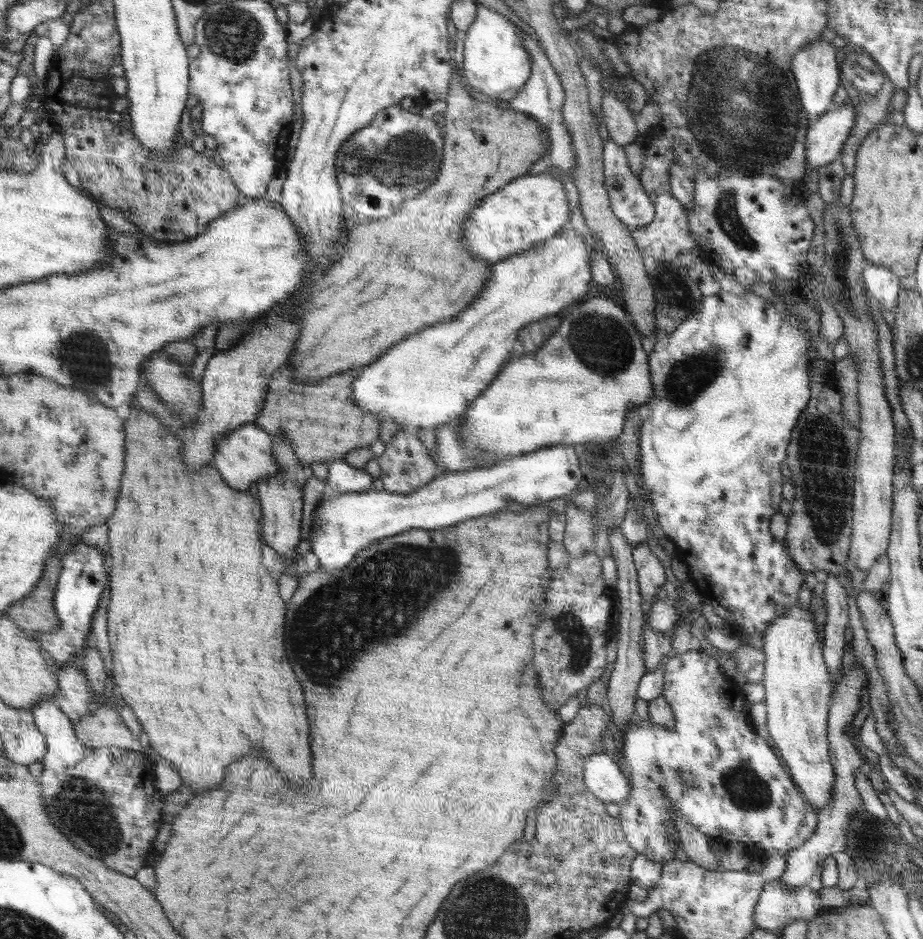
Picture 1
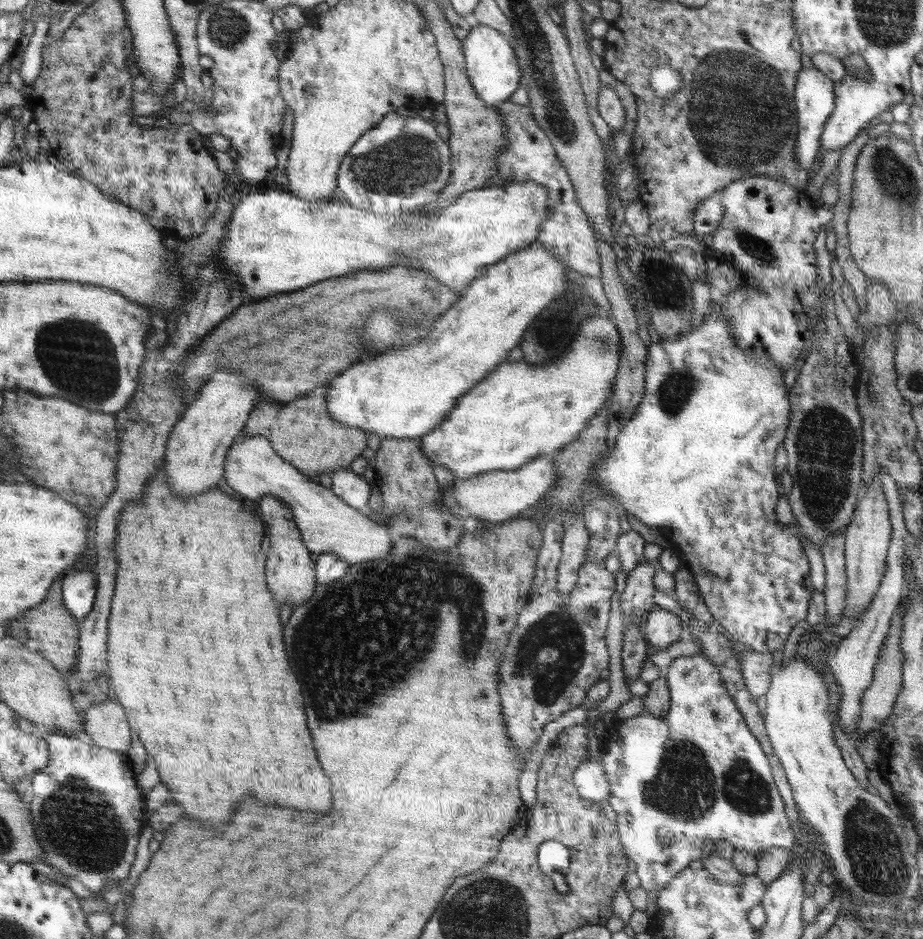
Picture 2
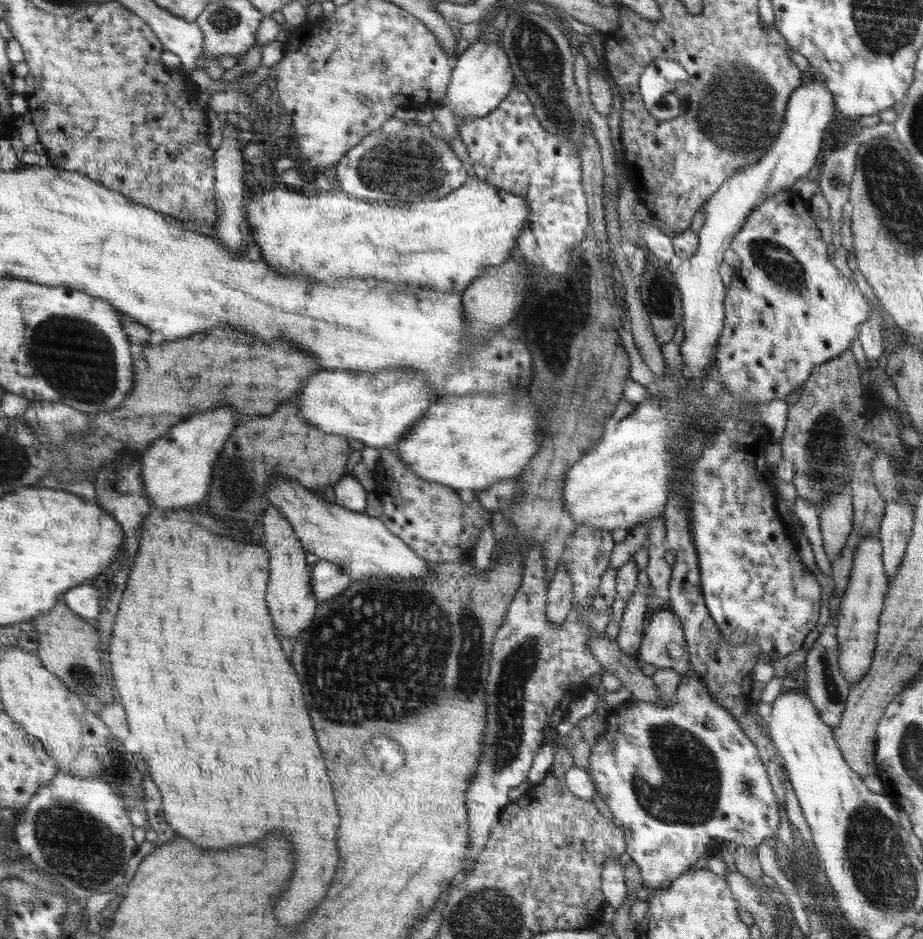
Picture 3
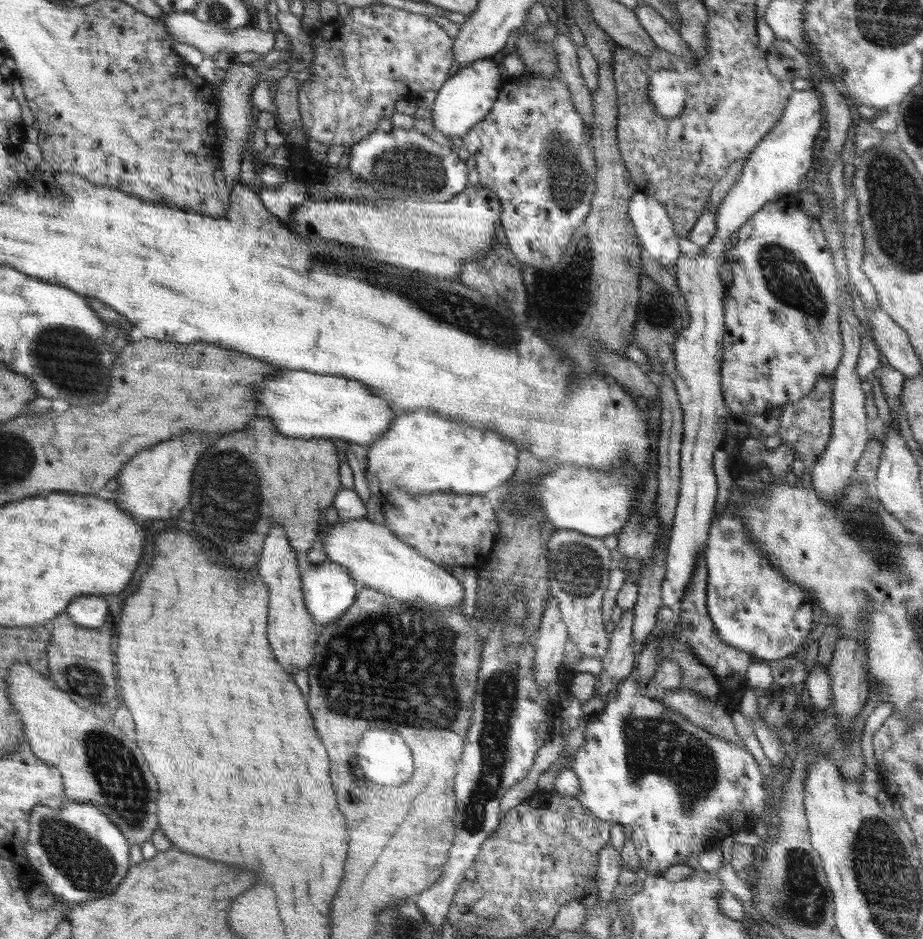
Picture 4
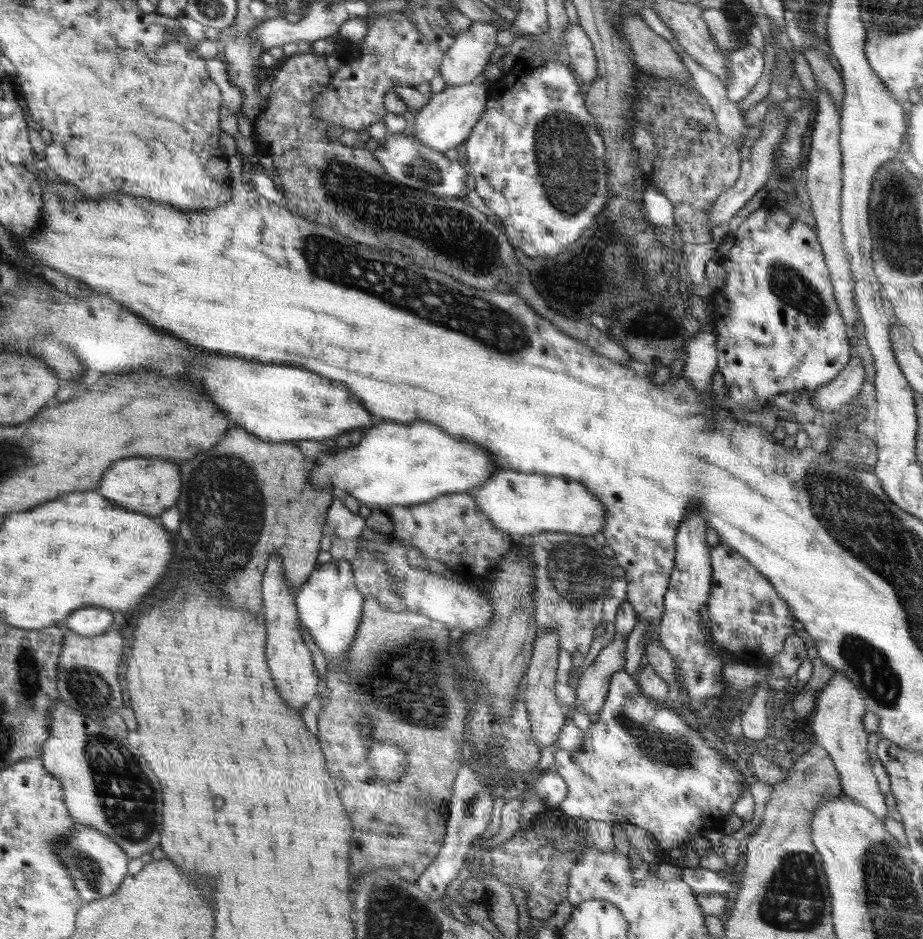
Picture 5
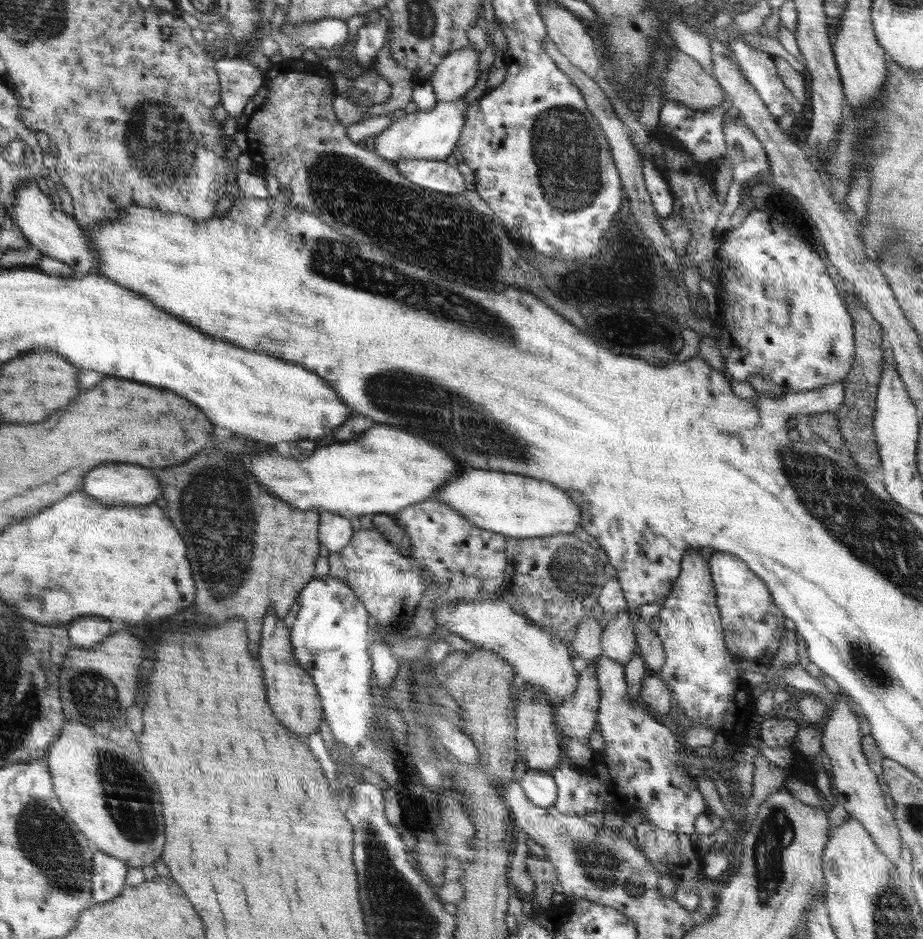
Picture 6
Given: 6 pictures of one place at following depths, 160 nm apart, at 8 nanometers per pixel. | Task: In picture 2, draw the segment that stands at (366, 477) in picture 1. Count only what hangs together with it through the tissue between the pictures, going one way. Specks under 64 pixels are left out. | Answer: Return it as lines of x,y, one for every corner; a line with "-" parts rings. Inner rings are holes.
340,469
331,472
332,490
346,504
368,511
368,497
370,496
370,485
363,475
356,474
348,469

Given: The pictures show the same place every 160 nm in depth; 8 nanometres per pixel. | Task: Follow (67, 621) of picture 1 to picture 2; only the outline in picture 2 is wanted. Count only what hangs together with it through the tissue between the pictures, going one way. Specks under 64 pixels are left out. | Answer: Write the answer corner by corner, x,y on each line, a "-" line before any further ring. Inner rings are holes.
76,568
65,576
64,586
61,588
66,609
78,620
84,620
96,606
96,589
94,570

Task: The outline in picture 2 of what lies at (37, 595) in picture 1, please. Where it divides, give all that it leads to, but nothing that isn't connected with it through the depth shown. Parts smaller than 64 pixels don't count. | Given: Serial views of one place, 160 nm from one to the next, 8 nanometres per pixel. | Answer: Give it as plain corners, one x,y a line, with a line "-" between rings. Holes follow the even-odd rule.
58,578
54,580
54,586
50,588
45,596
46,600
42,600
42,604
37,607
30,608
24,615
19,616
28,629
29,637
32,639
32,646
47,661
52,662
60,674
67,672
72,674
73,668
77,667
77,652
80,651
80,638
78,638
78,624
74,620
74,616
66,609
64,597
61,595
61,588
64,586
64,579

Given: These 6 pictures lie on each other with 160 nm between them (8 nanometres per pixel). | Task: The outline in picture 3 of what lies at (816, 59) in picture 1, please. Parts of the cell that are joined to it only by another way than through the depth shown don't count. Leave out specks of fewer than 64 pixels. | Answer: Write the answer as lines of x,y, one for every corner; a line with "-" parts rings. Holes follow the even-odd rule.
807,80
807,83
801,83
788,99
782,127
774,137
772,147
768,147
756,164
736,171
714,192
705,206
704,225
697,233
696,254
688,261
678,260
673,264
673,275
681,292
683,306
683,324
680,327
684,328
684,342
679,347
686,368
695,377
703,377
715,360
716,344
724,328
726,286
720,274
724,252
747,216
764,200
776,195
779,190
790,190
801,176
816,173
816,156
822,150
822,136
834,118
834,108
833,96
824,82

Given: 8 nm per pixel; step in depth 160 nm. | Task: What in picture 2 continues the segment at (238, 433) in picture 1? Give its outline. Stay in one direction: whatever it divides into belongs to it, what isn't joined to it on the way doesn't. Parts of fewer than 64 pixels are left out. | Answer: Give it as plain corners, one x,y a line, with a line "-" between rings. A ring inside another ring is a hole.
265,436
244,437
234,442
225,458
224,482
250,500
259,502
266,495
282,499
293,509
301,539
311,552
334,552
338,558
346,560
349,566
356,566
382,560
384,556
390,556
390,548
394,548
388,527
378,524
375,515
346,504
332,488
311,481
280,456

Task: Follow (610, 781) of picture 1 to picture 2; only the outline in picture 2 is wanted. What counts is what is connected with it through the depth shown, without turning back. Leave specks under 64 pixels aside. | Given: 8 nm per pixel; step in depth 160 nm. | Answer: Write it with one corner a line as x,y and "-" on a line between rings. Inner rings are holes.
600,757
586,758
572,773
572,782
578,794
593,803
603,804
611,795
608,782

